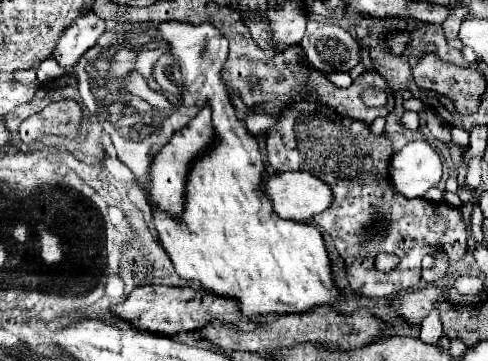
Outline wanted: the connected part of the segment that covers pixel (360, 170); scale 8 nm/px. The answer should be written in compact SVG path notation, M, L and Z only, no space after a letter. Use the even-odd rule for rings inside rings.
M311 98L311 102L299 102L295 106L283 110L283 114L277 118L277 128L271 130L267 136L267 160L277 172L285 172L285 170L317 172L317 176L321 180L325 180L325 184L329 184L329 188L333 190L333 204L325 212L313 216L313 222L333 238L337 252L345 260L347 278L349 278L351 288L363 296L369 296L369 298L371 296L393 296L395 292L409 290L411 284L417 286L419 274L421 274L421 258L425 254L433 254L437 246L443 246L443 250L447 252L451 262L461 260L465 256L465 250L467 250L467 228L465 228L461 212L457 208L447 206L443 202L433 204L433 202L427 202L423 198L409 200L409 198L403 198L401 194L397 194L389 188L389 184L385 180L385 172L387 172L387 164L389 164L391 154L393 154L391 142L385 134L373 136L367 124L355 122L349 118L341 118L329 106L319 104L313 98ZM379 216L387 220L385 234L377 236L381 246L369 244L371 240L367 240L363 244L363 234L371 234L371 224L375 224L375 220ZM377 252L397 254L401 258L399 268L393 272L387 272L387 274L379 272L373 266Z

